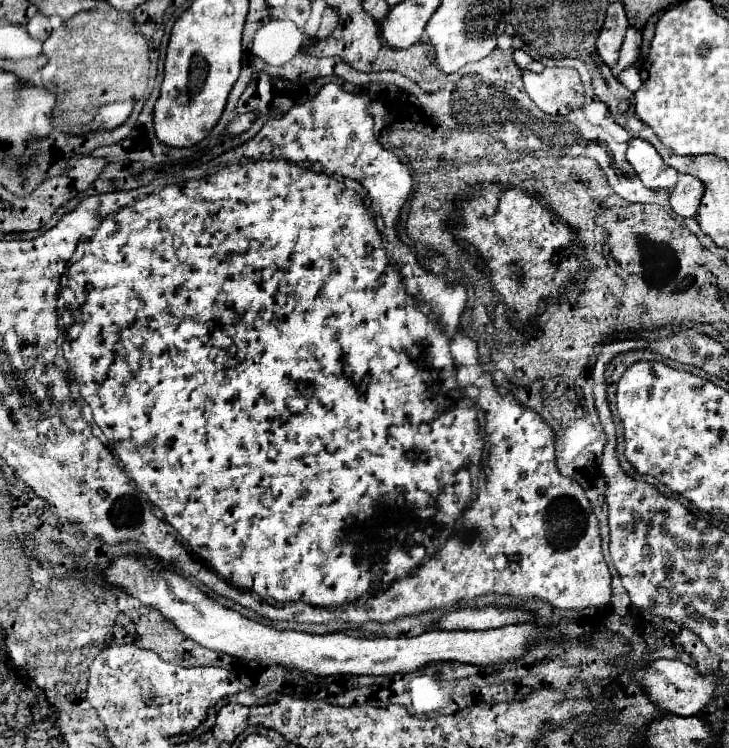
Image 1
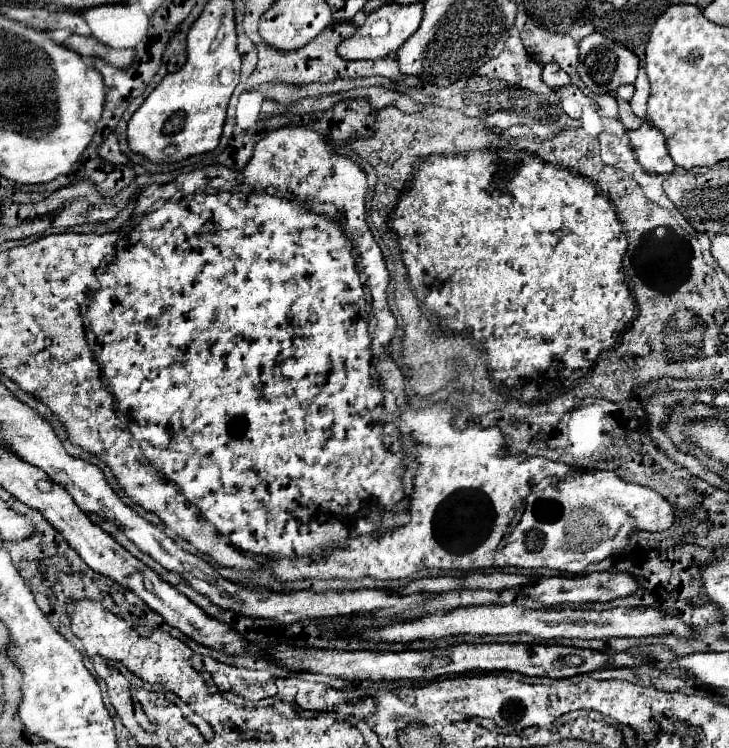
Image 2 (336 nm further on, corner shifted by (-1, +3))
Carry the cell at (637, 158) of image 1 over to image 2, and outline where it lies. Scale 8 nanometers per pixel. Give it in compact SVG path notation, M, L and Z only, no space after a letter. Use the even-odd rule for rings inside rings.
M645 122L641 128L631 130L627 134L633 146L635 158L641 164L641 168L645 168L645 172L651 172L651 174L675 172L675 164L665 148L665 138L657 128Z

